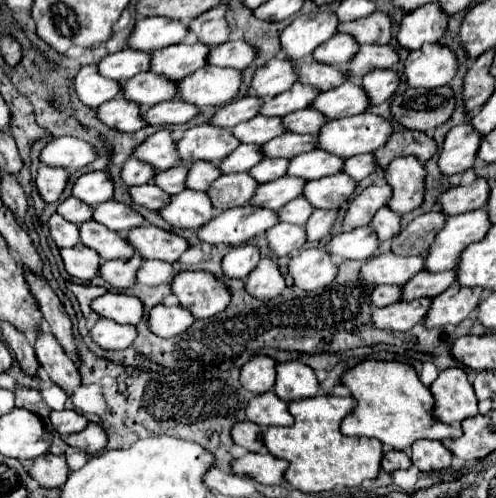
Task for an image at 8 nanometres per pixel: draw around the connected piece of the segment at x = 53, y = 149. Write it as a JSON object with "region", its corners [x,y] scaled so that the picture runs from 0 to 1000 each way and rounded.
{"region":[[[111,275],[107,283],[99,283],[83,311],[79,323],[103,335],[127,335],[127,339],[163,339],[171,331],[179,331],[183,323],[192,323],[192,303],[179,287],[171,287],[167,279],[155,275]]]}

